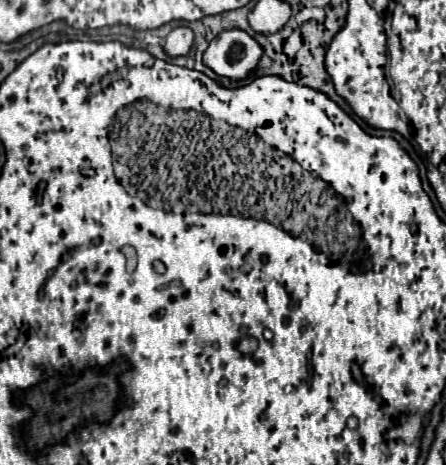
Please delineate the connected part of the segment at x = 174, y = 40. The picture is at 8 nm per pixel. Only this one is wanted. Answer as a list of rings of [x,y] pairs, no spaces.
[[[189,27],[173,29],[163,41],[163,49],[169,57],[185,57],[193,47],[193,31]]]

